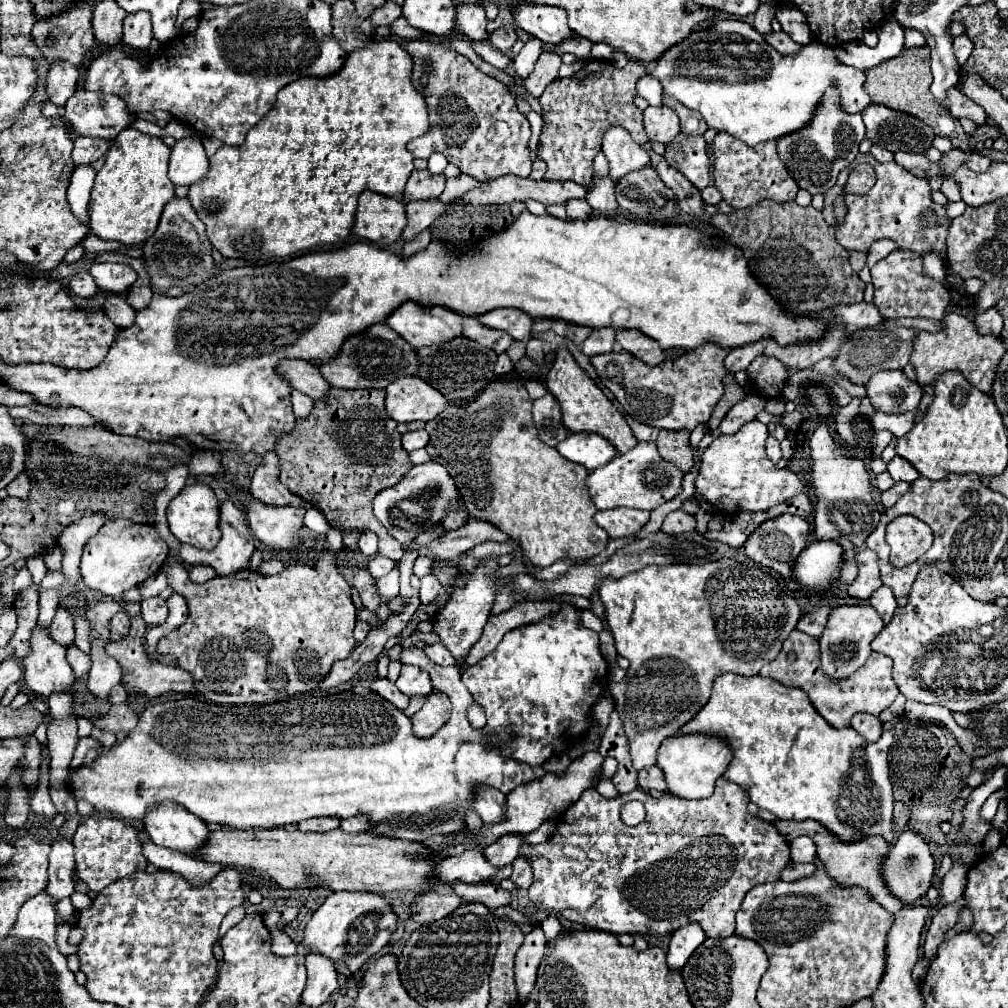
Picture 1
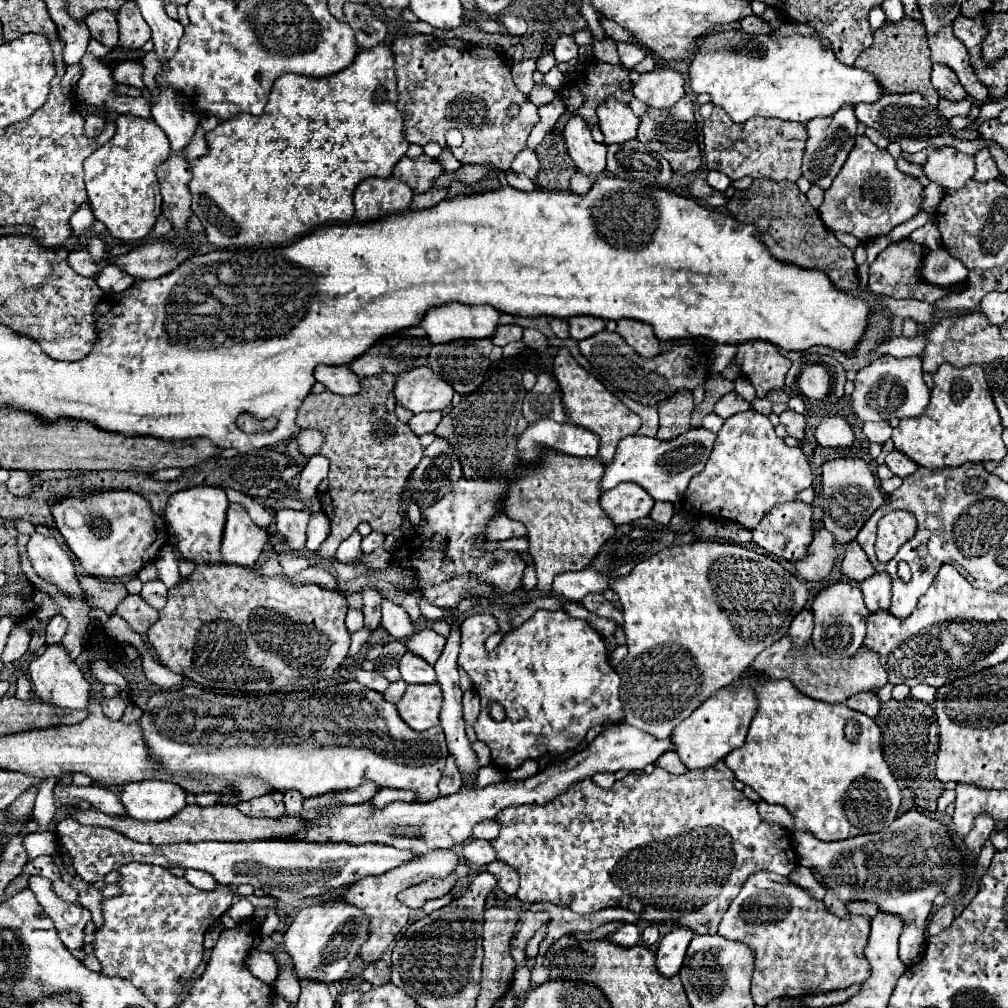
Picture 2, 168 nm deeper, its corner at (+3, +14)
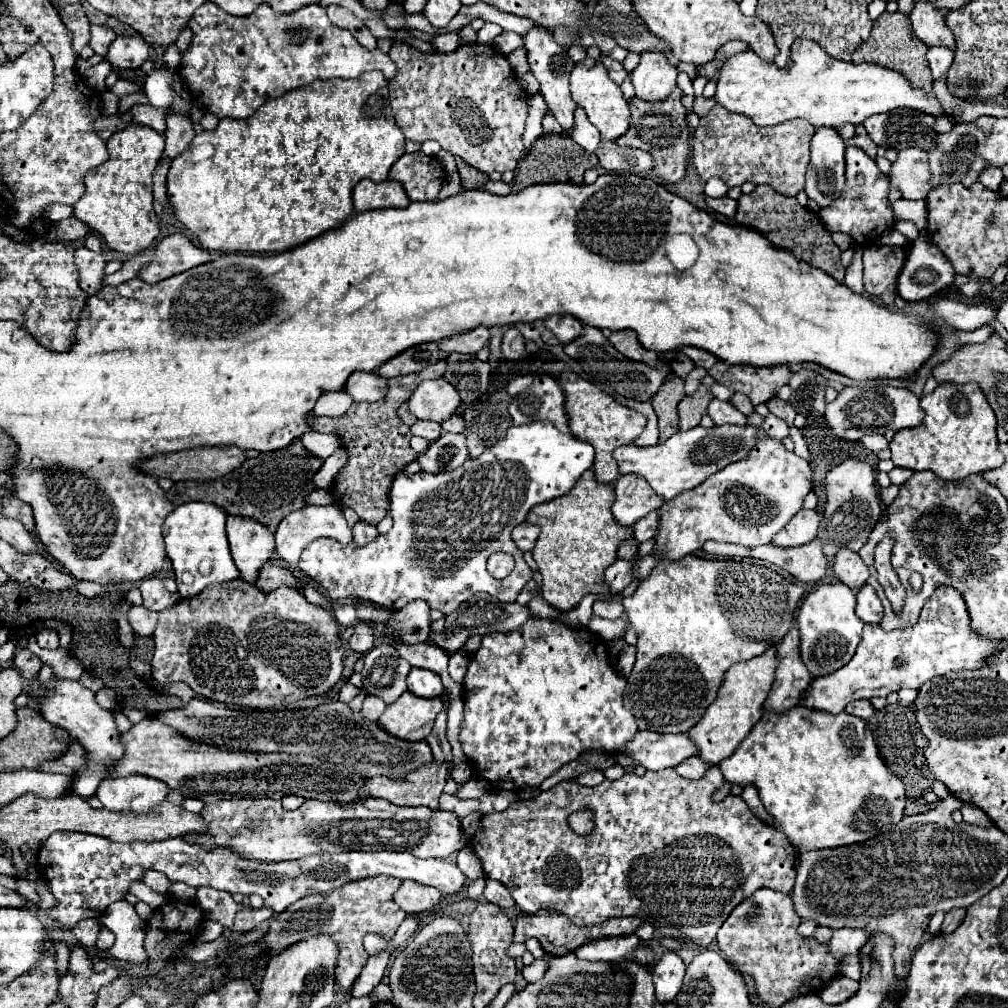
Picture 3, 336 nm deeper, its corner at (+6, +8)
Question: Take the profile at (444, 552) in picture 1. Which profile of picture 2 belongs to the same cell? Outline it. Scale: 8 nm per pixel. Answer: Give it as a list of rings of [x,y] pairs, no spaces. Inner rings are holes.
[[[494,515],[484,525],[484,537],[486,541],[500,541],[500,539],[512,539],[512,537],[524,537],[526,527],[518,521],[508,519],[506,515]]]

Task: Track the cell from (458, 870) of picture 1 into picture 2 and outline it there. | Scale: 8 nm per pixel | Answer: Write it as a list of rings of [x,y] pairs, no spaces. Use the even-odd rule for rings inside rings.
[[[434,849],[430,853],[424,853],[420,857],[414,857],[402,865],[398,865],[396,869],[390,869],[382,875],[374,875],[374,877],[366,877],[358,883],[354,883],[350,889],[346,889],[340,897],[352,905],[358,905],[360,909],[364,909],[364,913],[370,917],[370,939],[366,945],[362,945],[360,949],[360,959],[366,963],[378,961],[382,957],[382,953],[394,943],[396,935],[406,927],[408,923],[408,913],[410,909],[402,909],[402,903],[396,899],[396,895],[400,891],[404,891],[406,887],[412,887],[416,883],[428,881],[432,877],[446,877],[448,873],[452,873],[458,865],[458,853],[454,849]]]

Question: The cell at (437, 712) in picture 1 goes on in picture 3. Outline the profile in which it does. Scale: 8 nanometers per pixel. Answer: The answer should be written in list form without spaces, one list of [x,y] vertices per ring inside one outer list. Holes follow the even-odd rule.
[[[407,691],[383,711],[383,715],[377,719],[377,725],[397,739],[423,741],[441,709],[443,703],[439,697],[419,699]]]

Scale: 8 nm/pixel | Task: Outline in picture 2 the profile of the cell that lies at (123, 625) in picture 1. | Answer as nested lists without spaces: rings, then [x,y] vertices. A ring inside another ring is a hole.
[[[128,595],[116,607],[116,615],[126,619],[130,623],[130,627],[140,635],[144,635],[148,631],[148,627],[158,619],[158,611],[154,607],[150,607],[140,595]]]

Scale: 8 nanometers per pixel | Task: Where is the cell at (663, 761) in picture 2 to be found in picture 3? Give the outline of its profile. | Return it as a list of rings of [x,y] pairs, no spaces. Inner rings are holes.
[[[691,757],[691,759],[685,759],[683,763],[679,763],[679,767],[675,771],[687,779],[701,779],[709,767],[711,767],[711,763],[705,763],[699,757]]]

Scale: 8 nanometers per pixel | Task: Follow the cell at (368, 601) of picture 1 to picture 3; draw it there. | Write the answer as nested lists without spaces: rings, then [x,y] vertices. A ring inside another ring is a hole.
[[[365,623],[355,625],[355,633],[349,639],[349,649],[355,653],[361,653],[361,655],[365,655],[369,649],[373,649],[373,631],[369,625],[365,625]]]

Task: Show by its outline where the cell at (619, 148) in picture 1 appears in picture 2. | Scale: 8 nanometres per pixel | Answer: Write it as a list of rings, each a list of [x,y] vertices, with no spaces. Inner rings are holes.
[[[608,99],[598,107],[598,119],[606,145],[620,145],[630,139],[636,139],[640,121],[628,105]]]

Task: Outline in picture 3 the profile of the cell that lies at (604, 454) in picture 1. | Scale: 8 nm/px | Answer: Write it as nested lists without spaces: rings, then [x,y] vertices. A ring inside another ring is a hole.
[[[533,421],[527,425],[511,425],[503,439],[487,447],[477,459],[467,459],[459,469],[445,473],[397,473],[389,493],[389,513],[393,527],[389,533],[379,533],[375,541],[367,545],[341,545],[335,539],[311,541],[299,559],[299,569],[327,589],[329,599],[357,597],[371,601],[385,609],[401,609],[411,601],[425,601],[429,609],[449,615],[475,593],[489,593],[501,603],[515,603],[519,591],[533,577],[533,571],[523,559],[523,551],[513,543],[511,531],[527,519],[531,507],[561,497],[573,489],[583,471],[591,469],[595,451],[589,443],[575,439],[571,433],[561,433],[549,421]],[[495,551],[511,553],[515,559],[515,571],[505,579],[495,579],[487,573],[487,557]]]

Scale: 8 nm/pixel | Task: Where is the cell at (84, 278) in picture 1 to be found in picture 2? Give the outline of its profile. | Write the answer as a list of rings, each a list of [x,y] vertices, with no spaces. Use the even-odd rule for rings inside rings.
[[[86,249],[72,251],[70,257],[68,257],[68,263],[70,263],[70,267],[72,267],[78,275],[82,275],[82,277],[94,277],[96,271],[98,271],[98,267],[92,263],[92,259],[90,259],[90,255],[88,255]]]

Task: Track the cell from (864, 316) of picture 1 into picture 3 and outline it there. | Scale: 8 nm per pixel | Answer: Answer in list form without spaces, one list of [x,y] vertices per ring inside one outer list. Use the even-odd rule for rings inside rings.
[[[943,299],[933,305],[935,313],[949,321],[959,331],[975,331],[981,325],[997,319],[997,309],[987,303],[973,303],[965,305],[965,301],[957,299]]]

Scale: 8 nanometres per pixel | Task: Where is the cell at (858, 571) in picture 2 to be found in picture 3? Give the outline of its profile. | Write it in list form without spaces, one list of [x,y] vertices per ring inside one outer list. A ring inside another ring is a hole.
[[[843,549],[835,555],[833,571],[835,571],[837,579],[853,591],[859,591],[869,577],[869,571],[867,571],[867,565],[863,563],[863,559],[857,553],[847,551],[847,549]]]

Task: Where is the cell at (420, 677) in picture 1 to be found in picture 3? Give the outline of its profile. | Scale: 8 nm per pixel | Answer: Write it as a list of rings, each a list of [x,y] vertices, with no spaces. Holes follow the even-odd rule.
[[[411,669],[409,677],[407,677],[407,685],[409,691],[417,697],[439,697],[443,693],[443,683],[439,679],[439,675],[435,675],[433,671],[423,671],[423,669]]]

